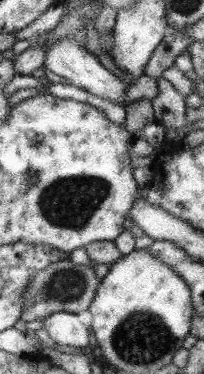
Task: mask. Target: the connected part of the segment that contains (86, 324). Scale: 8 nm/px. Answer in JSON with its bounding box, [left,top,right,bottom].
[42,310,91,348]

